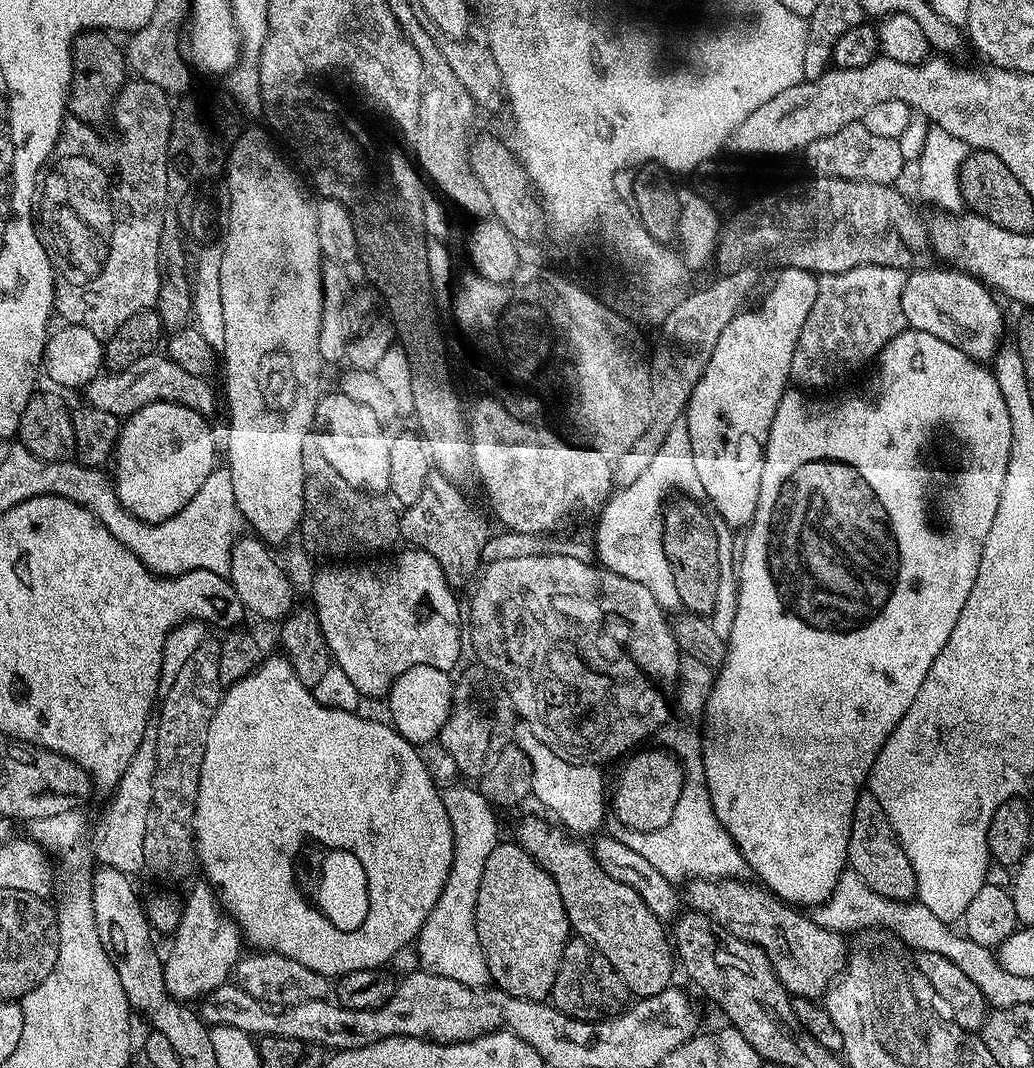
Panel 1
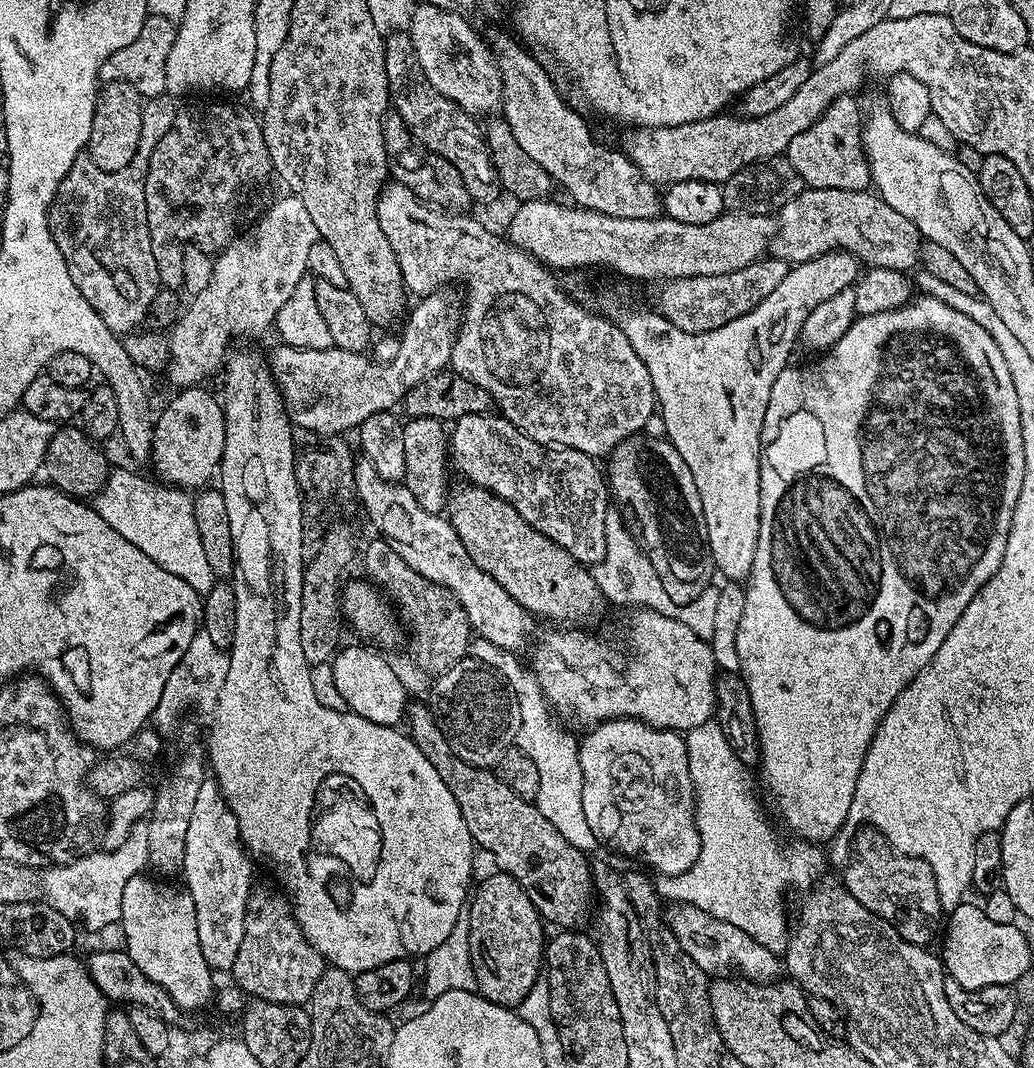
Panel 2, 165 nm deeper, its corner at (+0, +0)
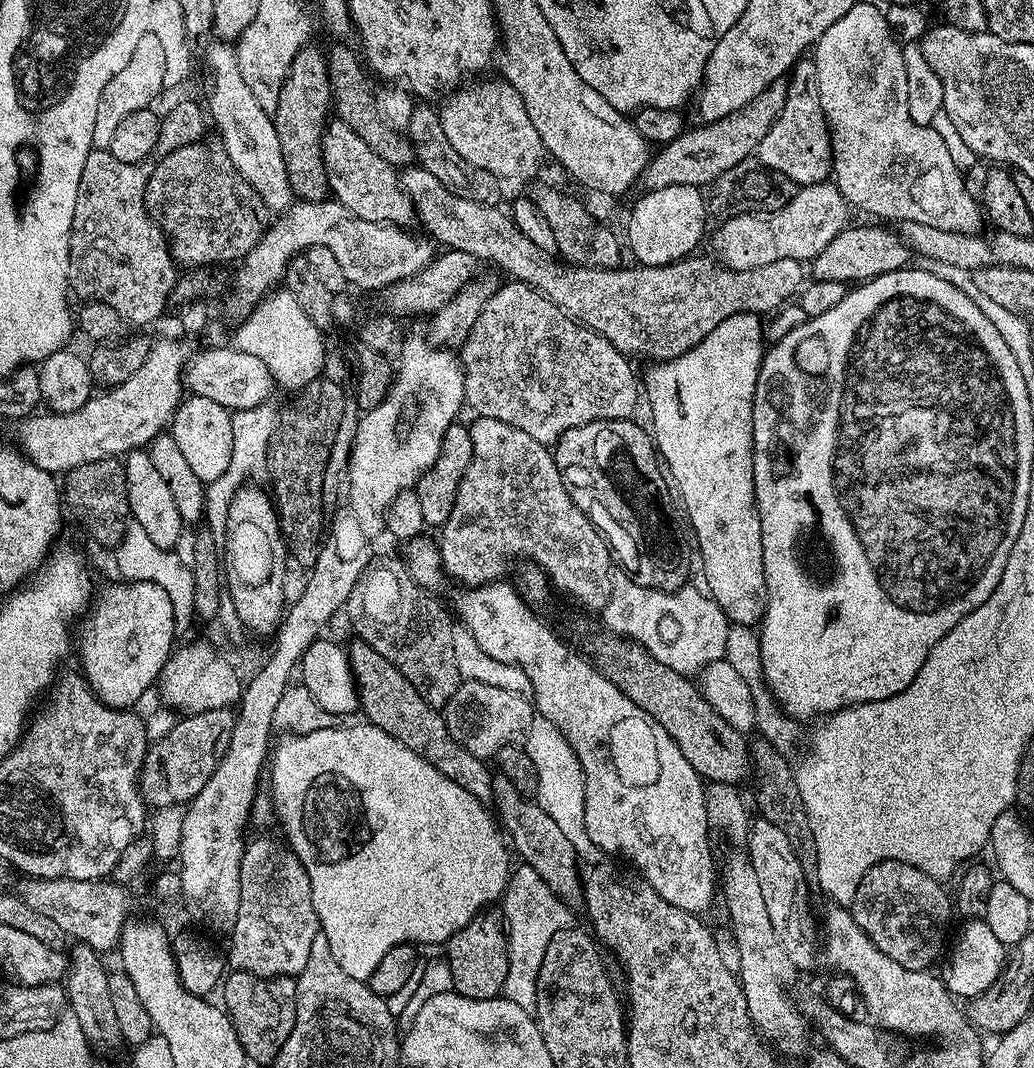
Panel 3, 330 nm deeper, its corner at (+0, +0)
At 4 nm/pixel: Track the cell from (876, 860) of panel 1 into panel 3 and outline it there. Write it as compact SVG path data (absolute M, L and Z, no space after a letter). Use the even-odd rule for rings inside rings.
M897 860L874 865L856 884L856 893L850 902L854 922L898 966L919 972L931 969L932 963L945 951L944 923L954 916L954 900L941 881L922 874L914 866Z

